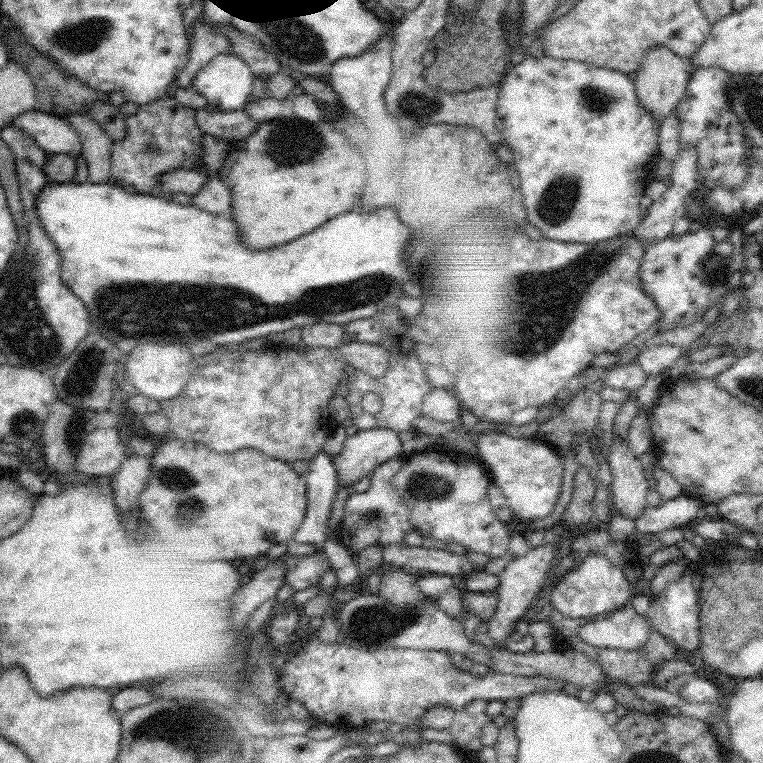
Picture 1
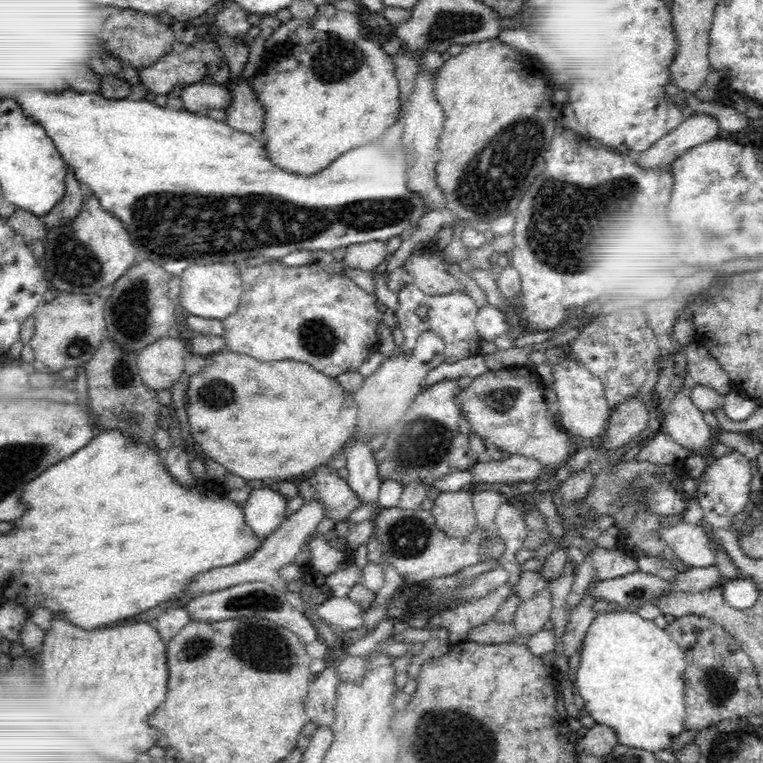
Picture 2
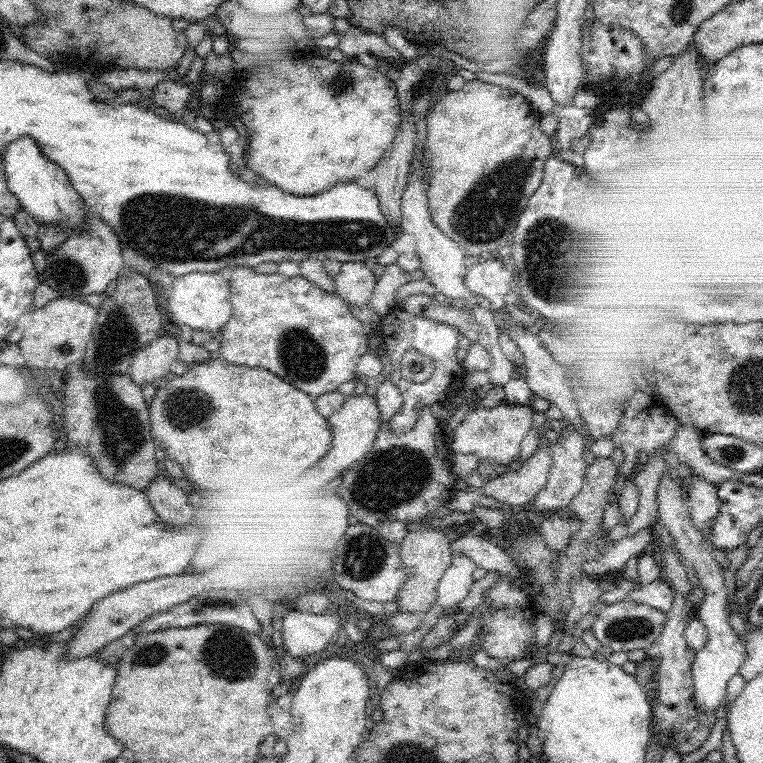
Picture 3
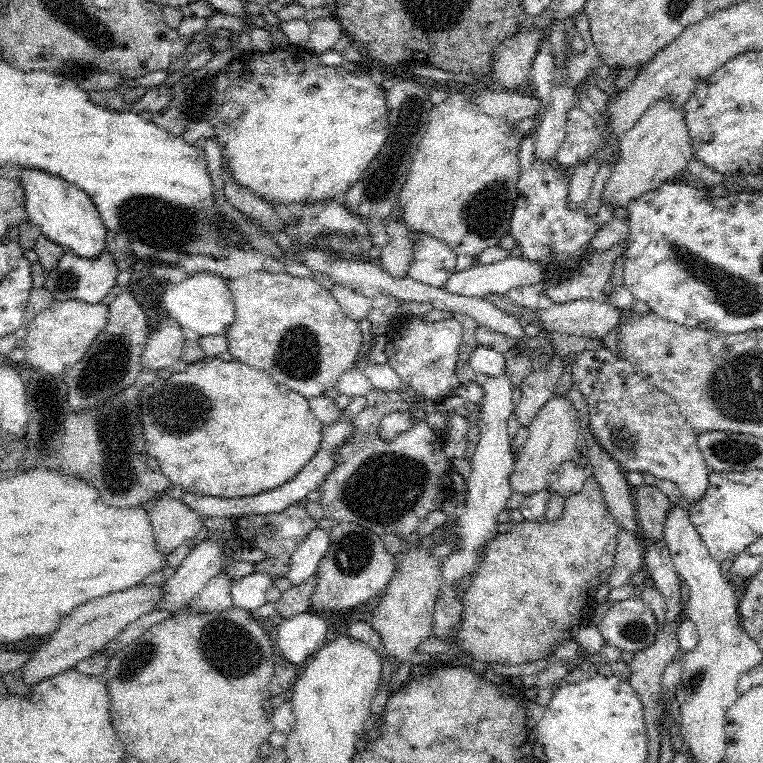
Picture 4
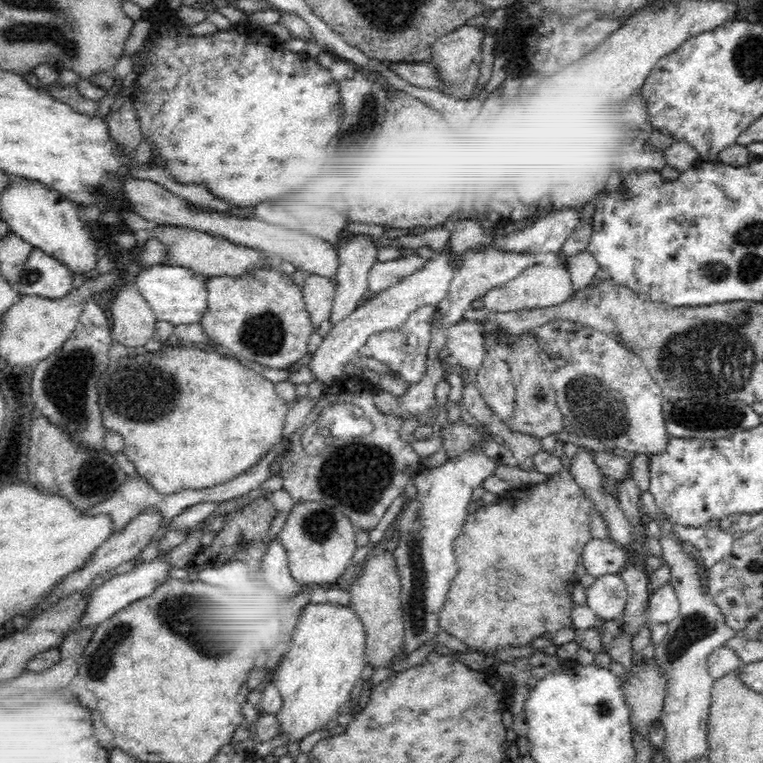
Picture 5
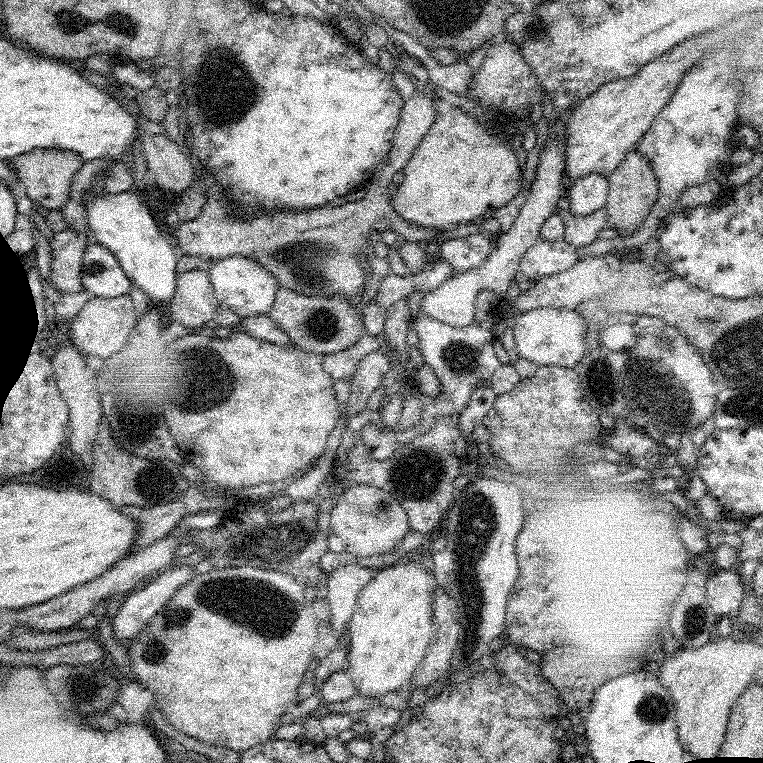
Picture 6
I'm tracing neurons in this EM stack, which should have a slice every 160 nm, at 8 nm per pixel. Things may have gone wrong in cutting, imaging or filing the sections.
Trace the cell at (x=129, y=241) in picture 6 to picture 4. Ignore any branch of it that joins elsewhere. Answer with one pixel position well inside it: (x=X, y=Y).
(x=62, y=211)

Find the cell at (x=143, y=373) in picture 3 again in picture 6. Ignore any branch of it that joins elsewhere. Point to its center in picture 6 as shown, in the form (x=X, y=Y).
(x=194, y=303)

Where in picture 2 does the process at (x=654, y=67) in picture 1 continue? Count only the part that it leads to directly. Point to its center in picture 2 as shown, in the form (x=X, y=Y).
(x=692, y=18)

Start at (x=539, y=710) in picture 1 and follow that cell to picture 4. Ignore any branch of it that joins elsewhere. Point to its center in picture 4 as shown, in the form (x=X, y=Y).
(x=595, y=734)

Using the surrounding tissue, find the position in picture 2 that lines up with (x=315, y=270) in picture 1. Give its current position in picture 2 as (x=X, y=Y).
(x=363, y=184)

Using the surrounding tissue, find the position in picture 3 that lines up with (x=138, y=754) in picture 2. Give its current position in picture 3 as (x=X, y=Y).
(x=96, y=756)

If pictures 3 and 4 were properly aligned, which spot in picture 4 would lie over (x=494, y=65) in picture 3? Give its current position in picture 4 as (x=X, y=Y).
(x=494, y=65)

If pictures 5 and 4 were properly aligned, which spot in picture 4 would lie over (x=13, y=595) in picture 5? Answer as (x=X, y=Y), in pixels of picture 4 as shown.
(x=36, y=605)

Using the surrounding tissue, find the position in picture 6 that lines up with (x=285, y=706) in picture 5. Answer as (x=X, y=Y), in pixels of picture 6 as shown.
(x=345, y=696)

